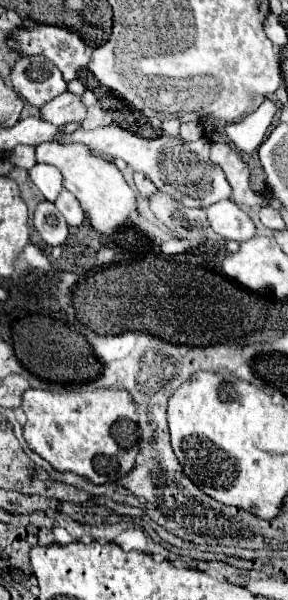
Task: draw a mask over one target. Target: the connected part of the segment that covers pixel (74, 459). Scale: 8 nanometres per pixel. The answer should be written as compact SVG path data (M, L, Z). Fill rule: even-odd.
M26 389L22 411L28 421L24 439L32 451L58 471L72 471L92 483L108 483L134 467L140 431L136 427L136 403L126 389L98 391L42 391Z

